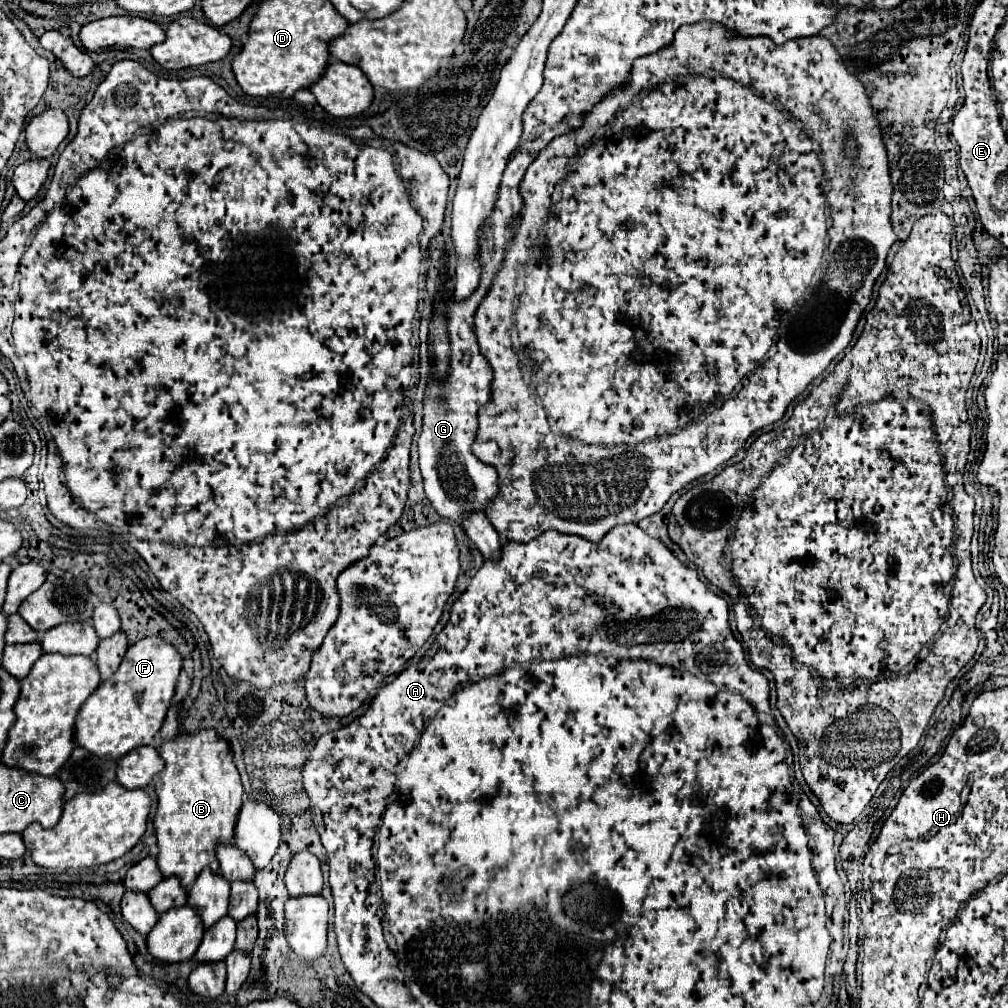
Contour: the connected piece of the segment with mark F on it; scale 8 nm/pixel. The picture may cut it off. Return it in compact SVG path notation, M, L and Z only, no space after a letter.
M159 635L133 643L115 675L103 681L79 709L75 723L77 743L89 753L113 761L135 747L151 745L171 707L181 665L183 657L177 647Z

